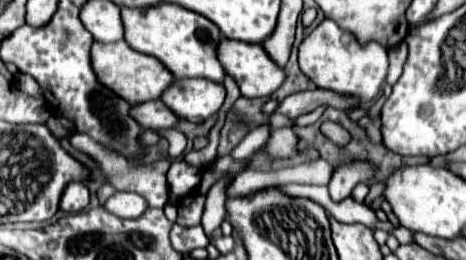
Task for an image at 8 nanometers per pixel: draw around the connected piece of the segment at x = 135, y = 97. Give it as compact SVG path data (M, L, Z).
M94 41L90 47L90 61L92 61L92 69L98 77L98 81L106 89L118 93L118 97L122 97L124 101L128 101L132 105L158 99L160 93L172 83L172 73L156 57L130 49L126 41L118 41L118 43Z

